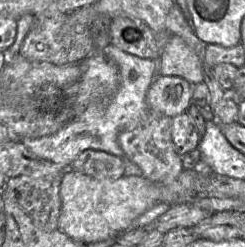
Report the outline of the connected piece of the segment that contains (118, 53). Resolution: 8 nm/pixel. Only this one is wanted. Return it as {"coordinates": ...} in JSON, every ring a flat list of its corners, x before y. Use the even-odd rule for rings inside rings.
{"coordinates":[[112,43,108,44,102,53,119,69,120,83,112,100,96,99,83,113,52,135,41,138,25,138,20,141,38,157,60,164,65,169,69,168,77,156,86,149,105,151,122,159,125,165,125,176,141,177,144,174,143,171,125,155,118,143,118,135,121,132,135,129,146,114,151,111,147,103,147,92,156,78,157,59,137,57,122,51],[132,71,137,73,135,80,130,78]]}

